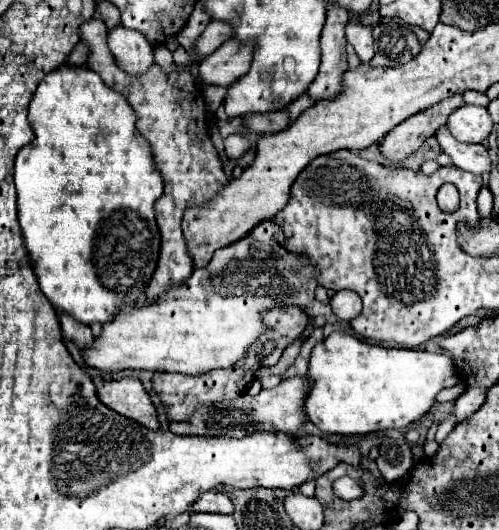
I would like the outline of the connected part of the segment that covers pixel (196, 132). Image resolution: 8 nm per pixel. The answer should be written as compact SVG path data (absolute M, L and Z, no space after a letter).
M90 20L82 24L82 40L90 46L90 58L86 66L100 74L100 78L106 82L106 86L114 88L116 92L124 94L134 108L138 122L138 132L152 144L154 150L154 162L158 172L164 178L164 194L156 202L156 222L160 228L160 256L158 256L158 268L146 288L148 300L154 300L158 294L168 290L172 284L182 284L190 272L194 270L192 258L186 248L186 240L182 236L182 216L184 210L190 206L202 206L210 198L214 198L222 186L226 186L228 178L222 170L220 156L210 142L208 136L208 124L206 124L206 108L204 98L200 96L200 90L194 86L190 72L172 72L166 76L160 66L152 66L142 76L128 76L124 70L120 70L114 62L114 56L108 50L106 36L108 28L102 20Z

